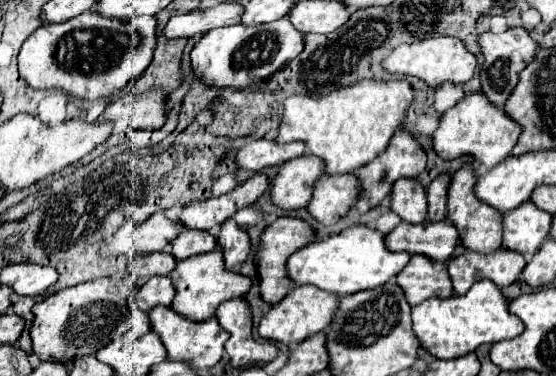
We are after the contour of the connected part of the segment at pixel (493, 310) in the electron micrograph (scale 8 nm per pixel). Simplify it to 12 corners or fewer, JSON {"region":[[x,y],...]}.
{"region":[[492,280],[412,308],[436,358],[518,336],[524,322]]}

